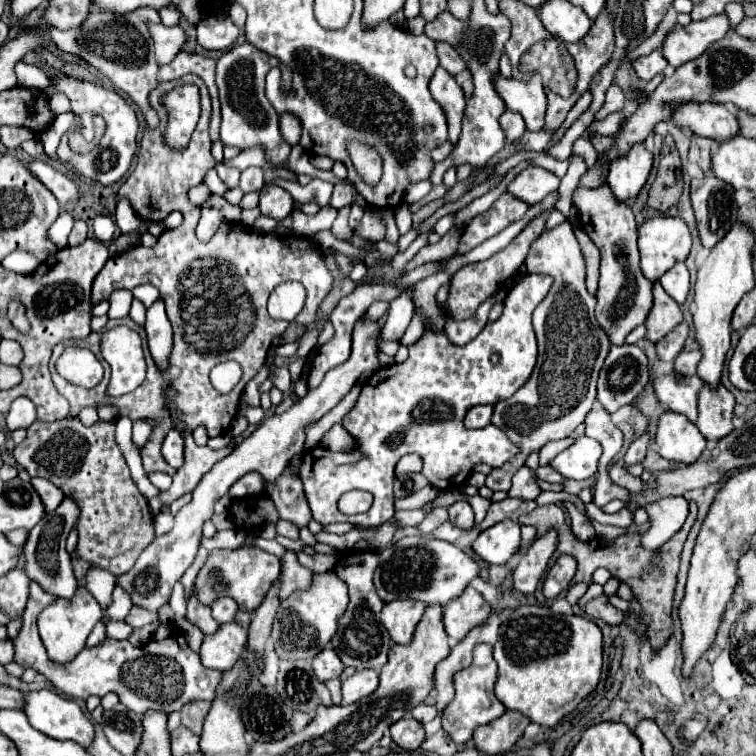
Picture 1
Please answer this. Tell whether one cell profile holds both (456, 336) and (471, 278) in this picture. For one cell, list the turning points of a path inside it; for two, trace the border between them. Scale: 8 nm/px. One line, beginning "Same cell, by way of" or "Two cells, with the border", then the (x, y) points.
Two cells, with the border (447, 316), (452, 317), (453, 319), (466, 319), (472, 317), (475, 314), (475, 311), (486, 300), (489, 300), (492, 296), (495, 296), (500, 293)

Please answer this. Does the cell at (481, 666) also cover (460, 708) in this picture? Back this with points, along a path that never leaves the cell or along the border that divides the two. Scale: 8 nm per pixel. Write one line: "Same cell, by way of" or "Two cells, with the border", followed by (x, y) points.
Same cell, by way of (469, 688)

